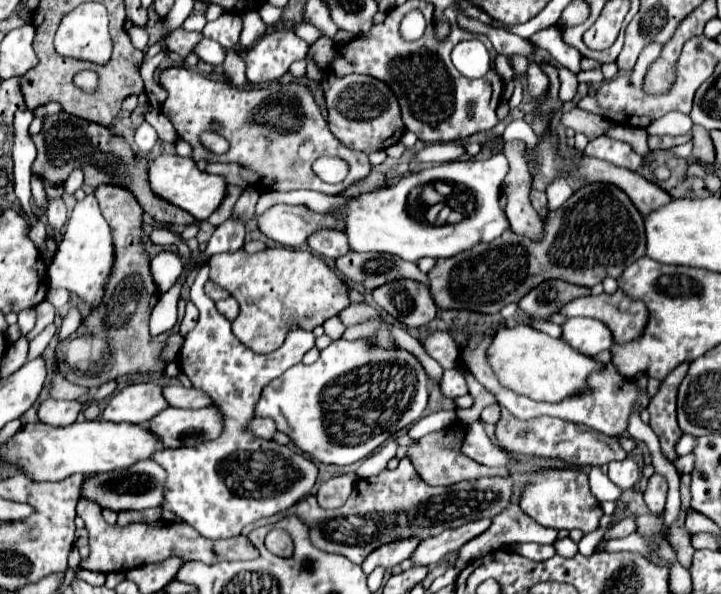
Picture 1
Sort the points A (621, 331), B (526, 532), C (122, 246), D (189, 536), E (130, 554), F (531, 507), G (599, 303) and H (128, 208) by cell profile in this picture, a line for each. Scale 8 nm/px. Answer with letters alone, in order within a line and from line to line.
A G
B
C H
D E
F

